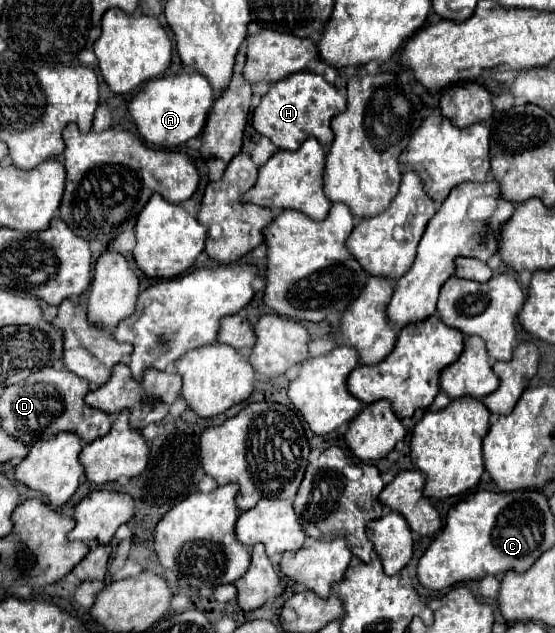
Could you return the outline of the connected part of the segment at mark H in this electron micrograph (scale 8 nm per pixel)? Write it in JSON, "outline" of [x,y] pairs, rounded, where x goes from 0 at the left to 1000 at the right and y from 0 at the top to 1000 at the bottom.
{"outline":[[[532,115],[517,125],[492,131],[485,147],[470,156],[470,166],[456,179],[456,201],[463,210],[485,216],[503,235],[539,235],[542,226],[557,216],[568,216],[578,229],[600,226],[596,188],[622,175],[622,153],[611,150],[578,118],[564,115]]]}

